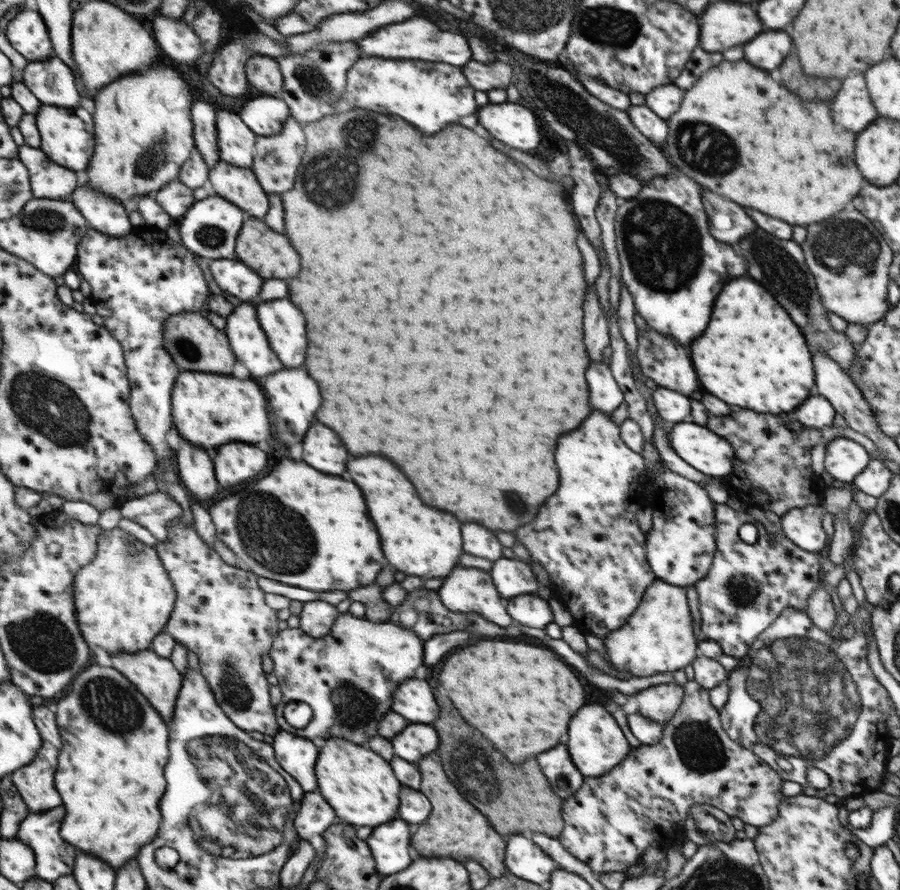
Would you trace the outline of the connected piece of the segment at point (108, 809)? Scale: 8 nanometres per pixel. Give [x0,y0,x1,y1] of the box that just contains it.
[54,663,171,871]

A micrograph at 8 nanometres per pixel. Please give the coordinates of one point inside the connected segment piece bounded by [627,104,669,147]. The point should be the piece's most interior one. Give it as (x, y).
(654, 128)

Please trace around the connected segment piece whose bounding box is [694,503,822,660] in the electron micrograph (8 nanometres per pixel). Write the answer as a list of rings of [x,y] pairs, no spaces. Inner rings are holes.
[[[726,504],[716,506],[716,550],[714,564],[708,574],[694,584],[698,592],[700,603],[701,630],[708,639],[718,642],[721,652],[728,656],[748,659],[751,644],[762,635],[772,623],[788,607],[798,610],[807,610],[807,600],[814,594],[821,582],[821,555],[808,552],[806,549],[796,546],[784,534],[772,536],[766,532],[766,528],[747,511],[735,511]],[[742,524],[754,524],[758,529],[758,538],[754,544],[748,544],[739,536],[739,528]]]

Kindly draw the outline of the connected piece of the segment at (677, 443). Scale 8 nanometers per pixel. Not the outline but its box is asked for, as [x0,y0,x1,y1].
[670,420,736,477]

